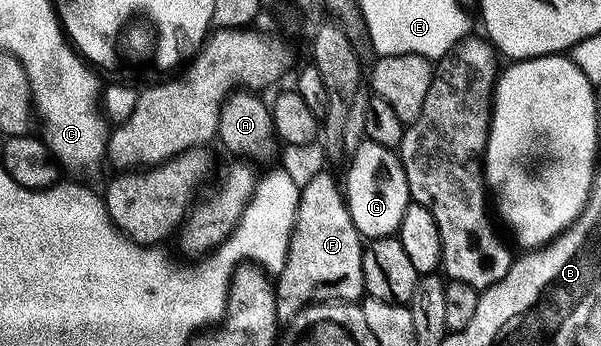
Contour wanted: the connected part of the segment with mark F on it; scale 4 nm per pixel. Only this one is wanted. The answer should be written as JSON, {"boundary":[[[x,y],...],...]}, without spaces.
{"boundary":[[[324,170],[314,175],[310,179],[309,184],[299,189],[299,205],[297,206],[297,214],[295,215],[295,225],[291,231],[291,241],[289,242],[289,250],[285,258],[285,266],[278,272],[277,279],[274,281],[275,286],[275,305],[277,306],[277,318],[280,322],[291,322],[298,317],[299,312],[306,308],[309,304],[322,304],[324,300],[345,300],[348,302],[359,302],[364,299],[365,289],[363,284],[362,260],[365,247],[364,237],[360,236],[357,226],[353,226],[353,218],[347,209],[347,198],[344,189],[329,174],[330,171]]]}

